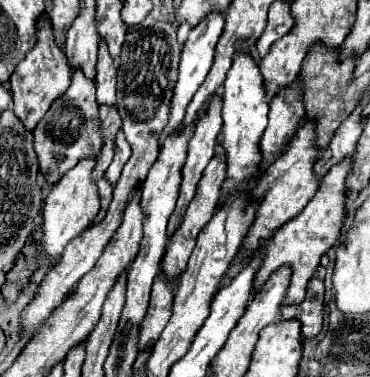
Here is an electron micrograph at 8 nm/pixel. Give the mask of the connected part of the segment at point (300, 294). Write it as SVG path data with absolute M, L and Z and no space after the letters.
M345 158L343 162L335 164L323 178L319 192L315 194L315 198L311 198L311 202L299 212L297 218L289 220L287 224L283 224L271 238L269 246L267 246L267 256L263 260L263 266L259 268L257 276L255 276L255 290L259 290L263 286L263 282L269 278L271 272L275 272L279 266L283 266L285 262L293 266L293 276L291 276L291 284L285 296L285 304L293 304L293 302L301 302L305 298L307 292L307 282L311 280L313 272L319 268L321 256L335 246L335 242L341 236L341 230L345 226L345 218L347 218L347 176L351 174L351 162L353 158Z

